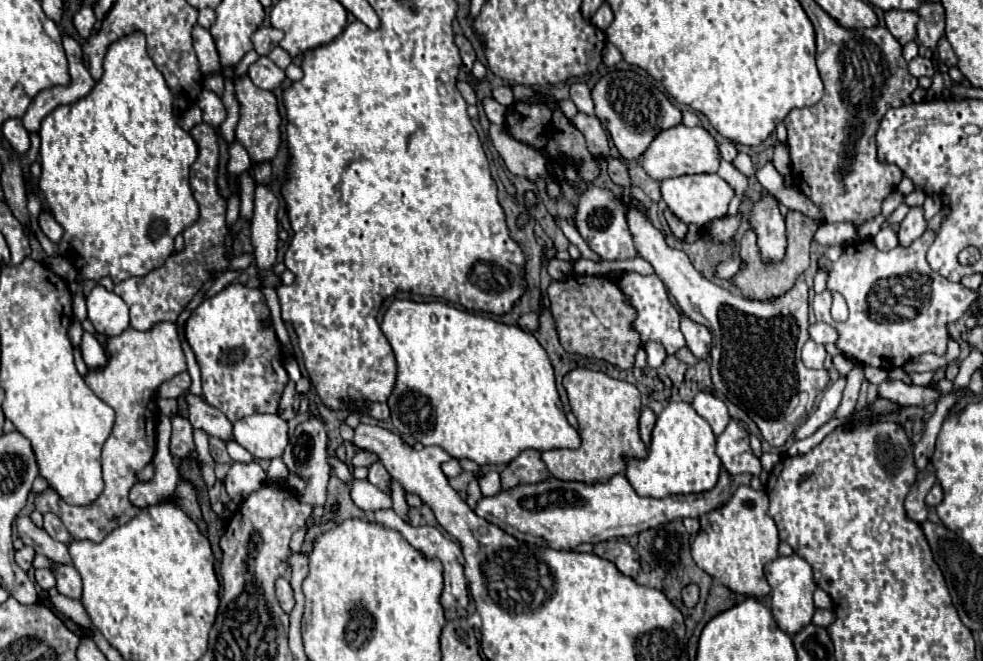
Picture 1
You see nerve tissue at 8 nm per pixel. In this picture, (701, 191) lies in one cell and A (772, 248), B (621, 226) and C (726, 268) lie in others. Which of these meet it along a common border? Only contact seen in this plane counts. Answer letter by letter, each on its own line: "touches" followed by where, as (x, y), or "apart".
A: apart
B: apart
C: apart

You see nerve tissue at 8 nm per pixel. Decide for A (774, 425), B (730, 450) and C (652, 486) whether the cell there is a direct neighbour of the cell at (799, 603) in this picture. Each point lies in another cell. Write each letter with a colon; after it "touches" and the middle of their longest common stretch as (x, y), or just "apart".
A: apart
B: apart
C: apart

